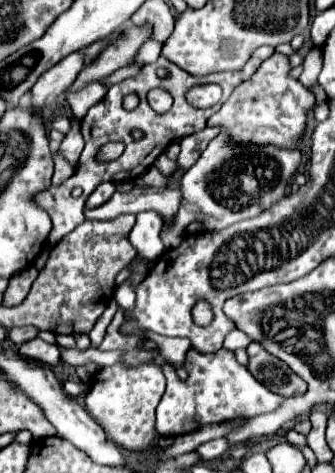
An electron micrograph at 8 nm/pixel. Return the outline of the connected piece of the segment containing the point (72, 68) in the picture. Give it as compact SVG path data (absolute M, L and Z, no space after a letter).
M81 52L69 54L67 58L63 58L63 62L55 64L51 70L47 70L33 86L33 102L31 106L35 106L37 110L41 108L49 108L51 104L55 104L55 100L59 98L59 94L63 94L63 90L67 90L79 70L83 70L85 66L85 58Z

